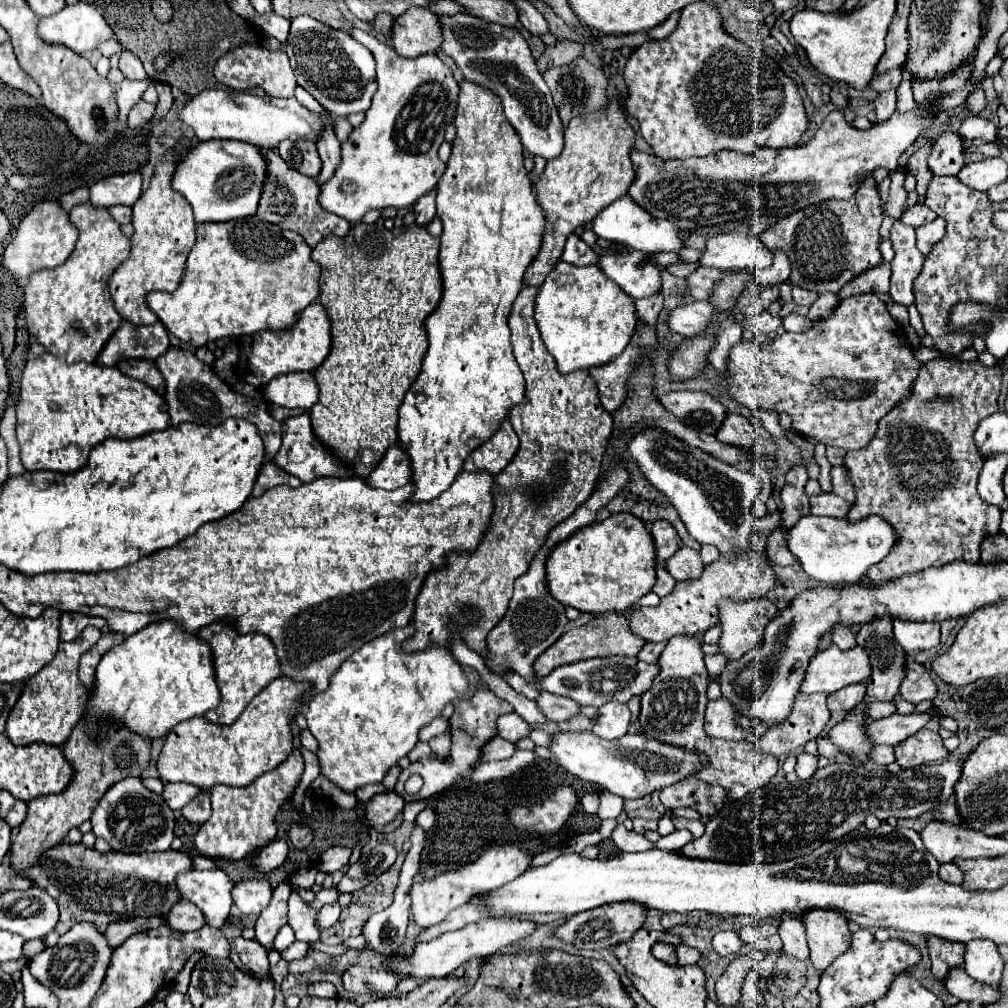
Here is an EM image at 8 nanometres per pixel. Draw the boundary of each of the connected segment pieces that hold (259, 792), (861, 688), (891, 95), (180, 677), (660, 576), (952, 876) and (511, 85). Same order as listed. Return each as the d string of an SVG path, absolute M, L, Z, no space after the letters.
M293 749L293 753L285 763L281 763L267 775L261 775L259 779L255 779L255 783L249 783L247 787L227 787L227 785L211 787L209 791L213 801L213 813L209 821L205 821L199 827L195 835L197 851L209 859L237 861L265 847L277 835L275 829L277 809L295 791L301 773L303 773L303 757L299 749Z
M857 683L857 685L847 685L839 691L835 691L835 695L827 697L827 707L829 711L853 711L861 701L865 699L865 683Z
M883 91L877 93L875 97L875 113L877 113L877 121L887 121L891 111L895 111L895 101L897 101L897 93L895 91Z
M165 619L159 623L151 623L151 627L145 627L135 635L129 635L121 645L113 647L101 657L95 673L95 693L87 703L87 711L91 717L87 733L91 739L95 739L95 735L101 733L97 725L99 717L115 717L127 723L127 727L133 733L159 739L161 735L169 733L177 723L203 715L205 711L217 705L219 705L219 687L215 687L215 667L211 667L211 647L207 647L207 643L199 639L199 635L187 633L179 627L179 623L171 623L171 619Z
M657 563L657 583L653 587L653 591L659 595L659 597L665 597L673 591L675 587L675 579L671 577L671 573L665 569L665 563Z
M947 863L947 865L941 865L941 869L939 869L939 877L943 879L943 881L947 881L947 883L961 883L961 879L963 879L963 875L961 875L961 871L959 871L959 867L955 867L953 863Z
M443 15L443 45L441 49L453 57L457 67L463 71L465 79L481 83L495 91L505 107L505 117L515 127L521 137L523 147L543 159L555 159L563 149L563 125L557 115L557 109L551 99L551 91L545 85L533 57L529 45L521 37L519 31L485 23L471 15Z

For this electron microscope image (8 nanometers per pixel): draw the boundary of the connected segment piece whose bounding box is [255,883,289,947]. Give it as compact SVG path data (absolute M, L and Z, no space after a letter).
M281 883L271 897L271 903L259 913L259 919L255 923L255 939L269 947L277 935L277 931L287 923L287 899L289 899L289 887L287 883Z

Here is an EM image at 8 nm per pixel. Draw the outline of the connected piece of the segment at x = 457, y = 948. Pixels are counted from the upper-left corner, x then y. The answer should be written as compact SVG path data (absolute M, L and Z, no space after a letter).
M481 919L477 923L465 925L463 929L451 931L451 933L443 933L433 941L427 943L419 943L415 947L415 953L409 955L409 961L403 961L399 955L389 955L387 959L391 959L391 967L401 971L405 977L445 977L451 971L455 971L457 967L461 967L467 959L485 959L487 955L493 955L497 951L501 951L503 947L509 947L513 943L519 943L521 939L529 937L535 931L535 923L533 921L523 921L523 919Z

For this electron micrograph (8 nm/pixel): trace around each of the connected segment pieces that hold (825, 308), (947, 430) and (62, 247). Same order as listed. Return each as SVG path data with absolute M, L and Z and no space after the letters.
M823 293L823 295L819 295L819 299L811 305L807 317L809 317L813 323L815 323L815 321L821 321L821 319L829 319L829 317L835 313L835 309L839 307L839 303L841 303L841 299L839 299L837 295Z
M937 359L921 367L919 377L913 385L911 395L891 409L881 421L875 439L859 451L849 451L845 457L845 467L851 471L857 499L851 505L847 519L859 521L867 515L879 515L895 527L895 547L893 551L865 575L871 583L895 581L909 573L919 573L929 567L943 567L955 559L969 563L979 561L979 545L987 535L999 533L1001 509L985 503L977 493L977 477L983 469L983 455L975 443L975 427L981 419L999 411L999 387L1003 369L999 365L985 367L979 361L955 361Z
M45 201L33 207L19 223L15 239L5 247L3 265L21 279L27 279L31 273L41 269L51 269L63 265L63 261L71 255L77 243L77 229L67 221L67 213L59 209L57 201Z

